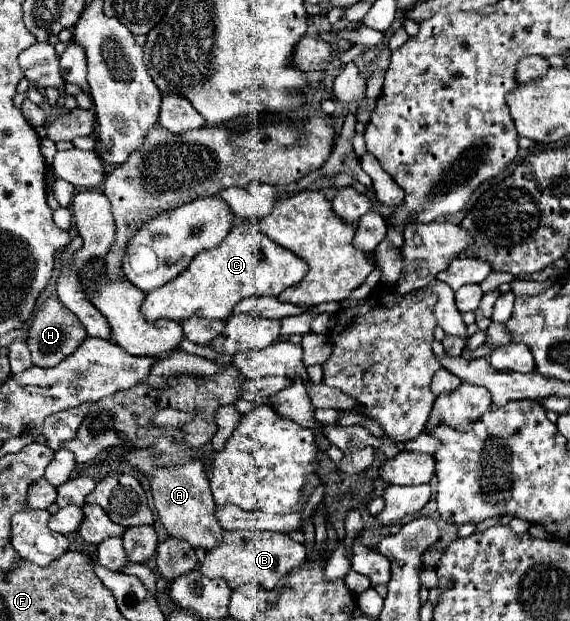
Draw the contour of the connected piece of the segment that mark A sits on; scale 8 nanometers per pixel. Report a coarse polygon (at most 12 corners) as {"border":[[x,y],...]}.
{"border":[[205,455],[155,469],[151,495],[171,537],[213,549],[223,529]]}

